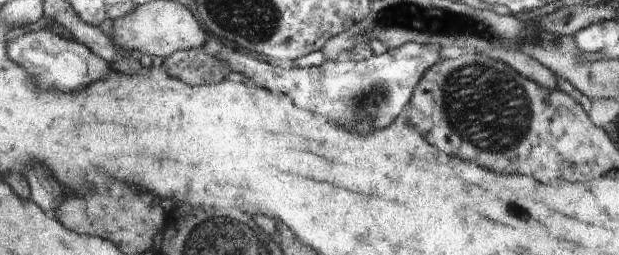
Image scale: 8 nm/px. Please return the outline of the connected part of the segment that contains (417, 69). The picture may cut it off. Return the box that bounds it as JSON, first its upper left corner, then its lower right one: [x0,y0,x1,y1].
[223,42,447,134]

